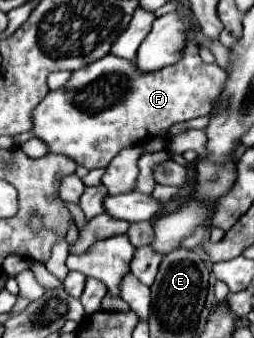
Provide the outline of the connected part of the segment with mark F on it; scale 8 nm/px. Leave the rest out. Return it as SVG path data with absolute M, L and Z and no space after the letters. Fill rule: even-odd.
M188 43L182 51L182 59L170 67L164 67L154 73L138 75L134 71L134 61L124 61L114 55L106 55L94 65L88 65L86 69L78 69L72 73L70 83L66 83L62 89L50 91L44 101L34 109L34 135L48 143L50 153L62 153L72 157L78 165L84 165L86 169L98 169L106 167L120 149L126 145L138 145L146 143L154 135L170 129L176 123L184 123L194 117L204 117L210 113L210 103L218 97L226 83L226 71L218 67L216 63L208 65L198 55L198 45Z

